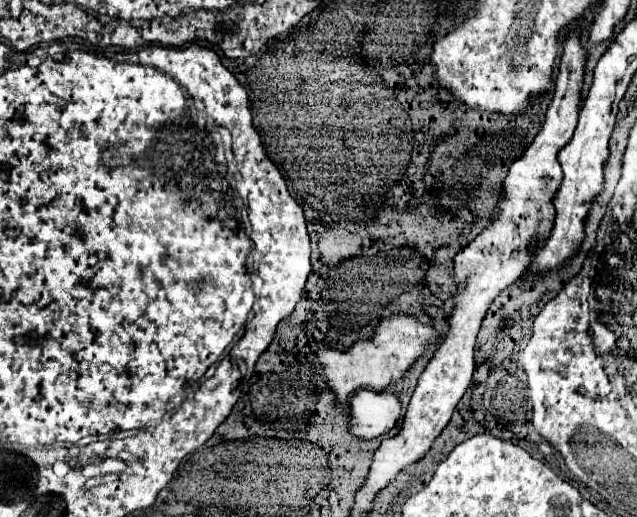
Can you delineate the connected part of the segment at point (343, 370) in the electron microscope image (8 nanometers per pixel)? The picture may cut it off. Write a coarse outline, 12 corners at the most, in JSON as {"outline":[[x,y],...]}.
{"outline":[[414,315],[316,357],[336,399],[400,381],[438,333]]}

